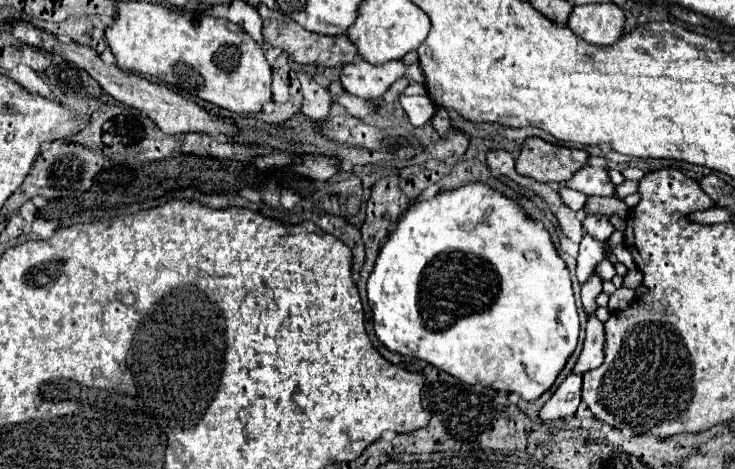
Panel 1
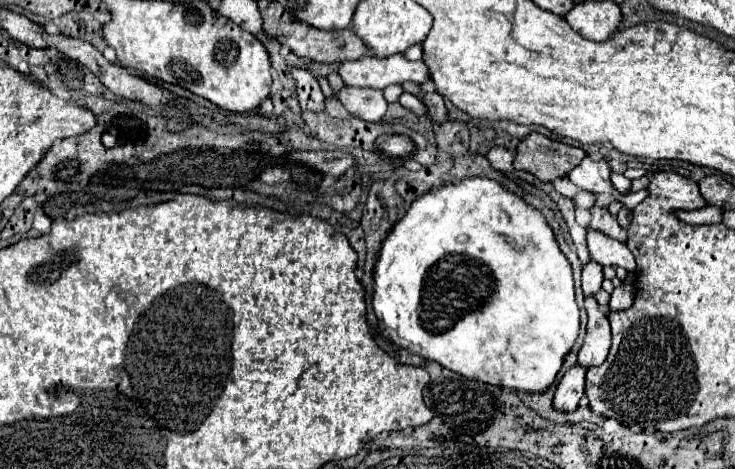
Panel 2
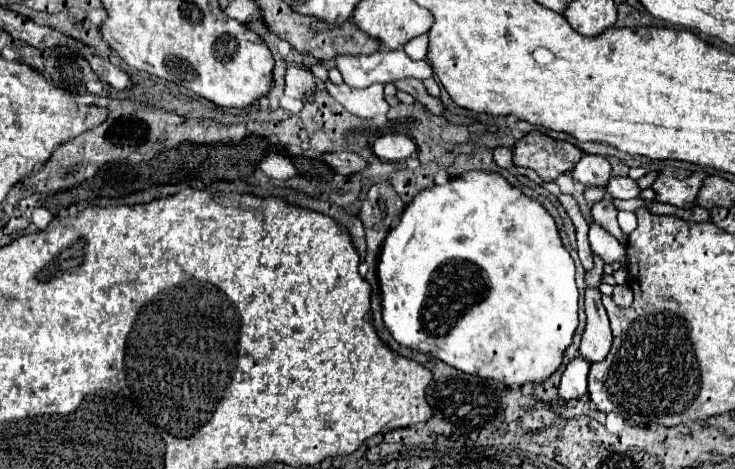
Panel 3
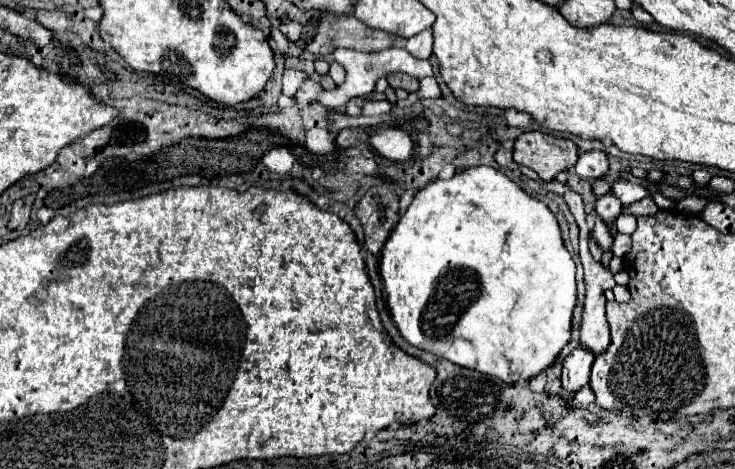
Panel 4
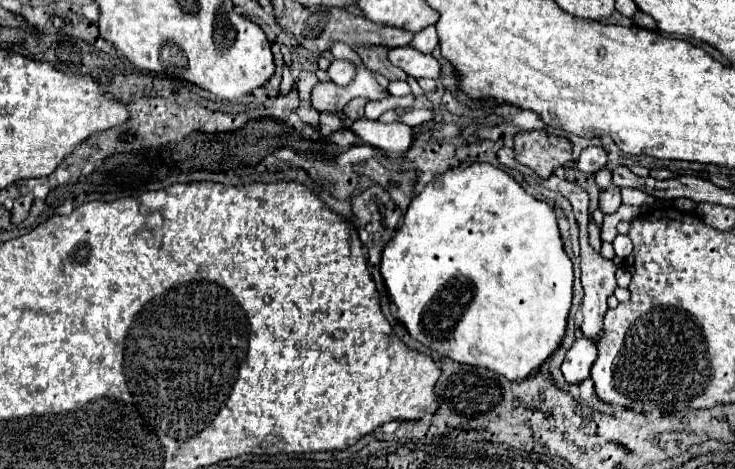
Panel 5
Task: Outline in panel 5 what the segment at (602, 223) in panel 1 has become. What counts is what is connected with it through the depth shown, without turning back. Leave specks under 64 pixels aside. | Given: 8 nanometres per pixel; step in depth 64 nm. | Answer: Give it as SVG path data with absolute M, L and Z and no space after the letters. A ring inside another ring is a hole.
M610 186L606 190L602 190L600 194L600 210L610 214L614 210L618 210L618 206L622 204L622 194L620 194L620 188L618 186Z

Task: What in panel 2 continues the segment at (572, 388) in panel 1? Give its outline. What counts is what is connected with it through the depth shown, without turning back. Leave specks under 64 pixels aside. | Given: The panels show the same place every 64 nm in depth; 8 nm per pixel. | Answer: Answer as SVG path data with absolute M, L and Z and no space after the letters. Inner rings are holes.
M574 364L560 380L556 396L554 396L554 408L556 410L576 410L580 398L584 396L584 376L588 368L580 368L580 364Z

